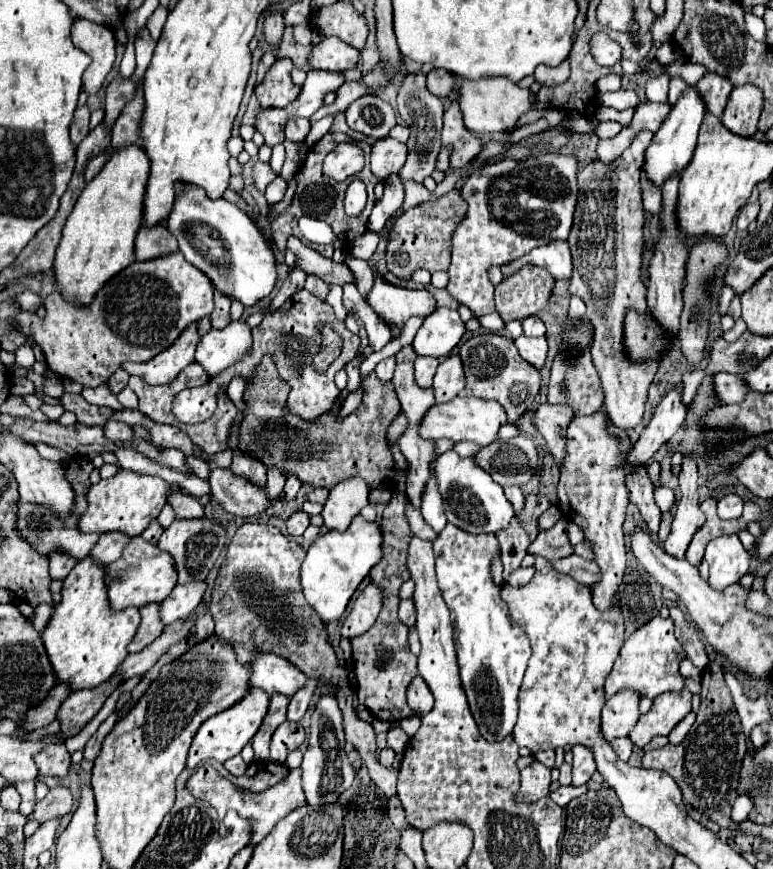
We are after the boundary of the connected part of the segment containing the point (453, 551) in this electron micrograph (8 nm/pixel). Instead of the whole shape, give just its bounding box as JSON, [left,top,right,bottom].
[434,525,530,739]

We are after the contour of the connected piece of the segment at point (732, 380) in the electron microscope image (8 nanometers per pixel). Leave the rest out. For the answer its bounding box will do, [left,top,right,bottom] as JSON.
[714,373,748,403]

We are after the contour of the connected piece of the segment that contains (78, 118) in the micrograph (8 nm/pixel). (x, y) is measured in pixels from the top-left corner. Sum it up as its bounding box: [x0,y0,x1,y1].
[70,107,90,145]

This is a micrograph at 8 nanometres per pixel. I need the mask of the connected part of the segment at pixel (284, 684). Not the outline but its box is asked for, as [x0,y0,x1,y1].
[250,647,304,695]

